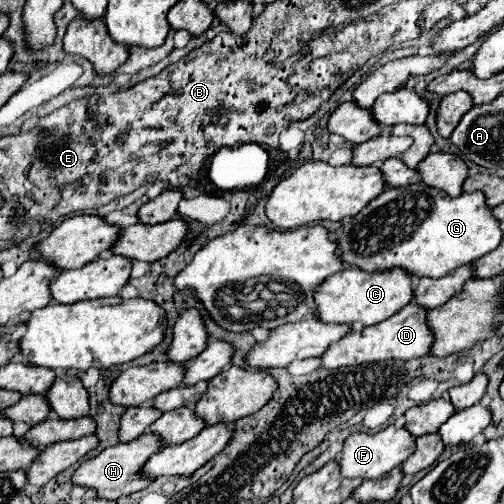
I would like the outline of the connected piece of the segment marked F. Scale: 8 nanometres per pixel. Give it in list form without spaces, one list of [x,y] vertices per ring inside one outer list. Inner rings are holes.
[[[395,424],[387,426],[385,430],[379,430],[375,434],[353,434],[345,440],[343,444],[343,452],[339,454],[339,464],[341,464],[341,472],[347,478],[363,478],[363,480],[371,480],[371,478],[379,478],[387,472],[391,472],[395,466],[401,466],[415,450],[415,438],[411,436],[409,430],[405,428],[397,428]]]

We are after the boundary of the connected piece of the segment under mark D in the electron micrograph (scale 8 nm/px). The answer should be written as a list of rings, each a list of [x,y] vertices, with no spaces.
[[[407,304],[407,308],[399,310],[395,316],[375,324],[367,326],[361,332],[351,330],[347,332],[341,340],[333,342],[327,352],[321,354],[319,358],[319,368],[325,370],[335,370],[335,368],[345,368],[345,366],[357,366],[365,362],[377,362],[377,360],[387,360],[387,358],[399,358],[399,360],[411,360],[419,356],[427,356],[431,350],[431,332],[425,324],[425,308],[419,308],[417,304]]]

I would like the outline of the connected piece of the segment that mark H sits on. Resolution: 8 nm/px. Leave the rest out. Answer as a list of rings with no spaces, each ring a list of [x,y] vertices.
[[[145,432],[137,440],[131,440],[127,444],[115,444],[115,446],[105,448],[101,454],[85,460],[73,472],[71,482],[77,484],[77,486],[95,490],[97,492],[97,498],[105,498],[105,500],[117,500],[117,498],[121,498],[125,494],[131,494],[131,492],[137,492],[137,490],[147,488],[151,484],[151,480],[141,480],[139,468],[149,460],[149,456],[153,452],[157,452],[161,448],[161,444],[159,444],[157,438],[159,436],[153,436],[153,432]]]

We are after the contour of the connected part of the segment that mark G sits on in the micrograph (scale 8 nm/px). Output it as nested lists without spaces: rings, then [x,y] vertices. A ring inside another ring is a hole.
[[[411,184],[411,188],[387,188],[377,198],[373,198],[357,216],[345,218],[341,228],[341,236],[337,238],[337,254],[345,266],[357,266],[365,272],[387,272],[393,268],[401,268],[411,276],[429,276],[439,278],[447,272],[463,264],[471,264],[479,256],[489,254],[499,246],[501,230],[499,222],[491,216],[491,210],[483,202],[481,192],[461,194],[457,198],[443,196],[443,192],[435,188],[427,188],[423,184]]]

